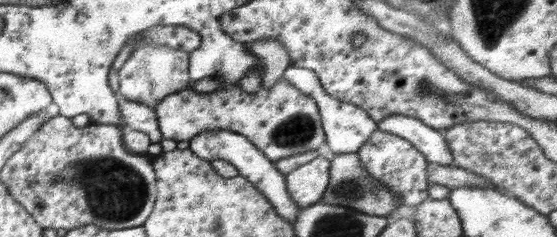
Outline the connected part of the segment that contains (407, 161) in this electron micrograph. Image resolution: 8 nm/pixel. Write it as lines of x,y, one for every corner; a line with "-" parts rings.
375,130
356,152
367,173
396,193
400,199
400,206
415,207
430,199
426,178
426,169
429,163
425,156
406,139
391,133
388,134
386,131

